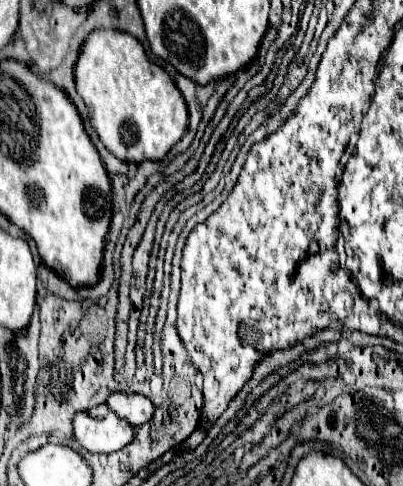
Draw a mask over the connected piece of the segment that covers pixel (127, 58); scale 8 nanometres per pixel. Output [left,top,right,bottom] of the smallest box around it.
[75,30,187,164]

